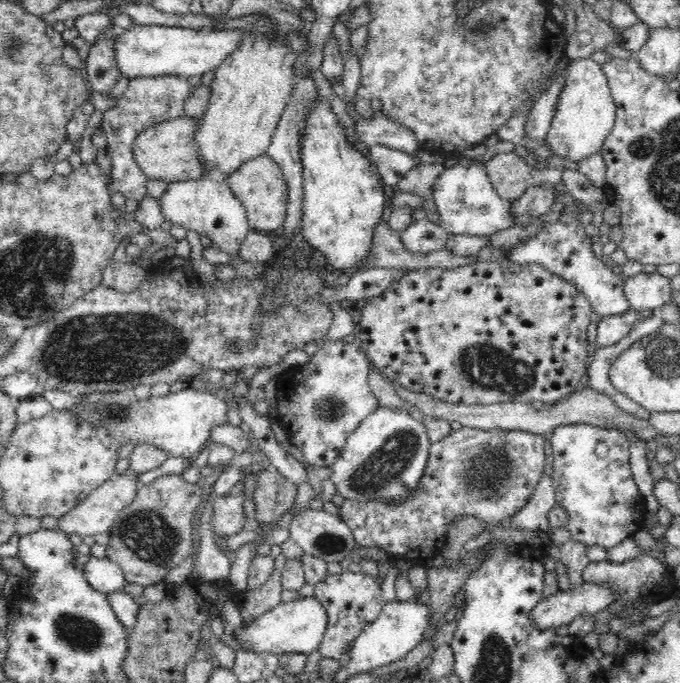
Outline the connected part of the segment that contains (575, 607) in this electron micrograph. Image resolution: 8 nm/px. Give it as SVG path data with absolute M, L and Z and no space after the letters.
M596 583L559 590L551 597L543 598L530 612L530 623L547 634L560 627L563 630L580 614L596 614L608 609L617 599L614 588Z

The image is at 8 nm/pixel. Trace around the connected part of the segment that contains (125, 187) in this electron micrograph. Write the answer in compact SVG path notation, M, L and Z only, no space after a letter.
M165 75L130 79L126 92L116 100L116 112L120 112L120 118L108 118L108 112L104 111L104 122L101 122L100 128L107 138L106 151L111 158L112 168L108 175L111 194L117 191L125 195L126 199L138 202L147 195L147 182L150 178L136 162L133 144L147 128L186 115L184 105L196 88L188 82L188 78Z

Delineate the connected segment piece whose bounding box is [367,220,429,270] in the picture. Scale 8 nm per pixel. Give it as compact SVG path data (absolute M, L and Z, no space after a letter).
M381 220L373 236L371 250L371 263L367 268L410 268L423 269L429 266L425 264L425 253L410 252L402 242L401 231L388 226L388 221Z

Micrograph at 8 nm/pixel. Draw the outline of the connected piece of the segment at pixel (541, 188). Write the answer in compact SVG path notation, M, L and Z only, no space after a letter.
M532 184L527 191L515 201L510 202L511 216L528 215L532 218L547 214L553 208L555 193L553 188L546 185Z

